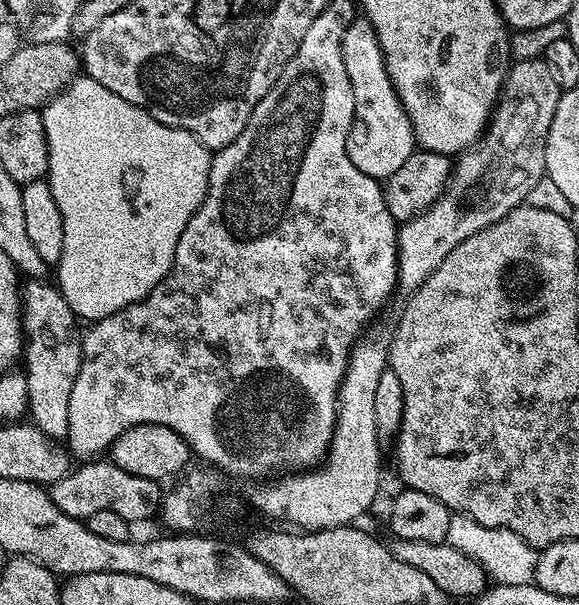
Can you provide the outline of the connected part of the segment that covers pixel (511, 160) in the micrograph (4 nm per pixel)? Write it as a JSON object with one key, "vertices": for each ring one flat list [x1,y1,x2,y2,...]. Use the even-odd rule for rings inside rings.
{"vertices":[[544,58,536,60,518,60,506,71,505,85,501,87,501,95,497,97,497,106,491,113,491,119,482,134,471,148,465,149,456,157,455,163,452,165,449,181,445,183,445,191,442,192,432,206,425,212,421,212,412,220,406,220,397,229,397,288,405,291,405,294,411,294,415,290,419,290,419,286,423,286,423,282,432,272,439,266,439,262,443,262,443,258,447,258,447,254,451,250,455,250,455,246,459,246,459,242,463,242,467,238,471,238,471,234,479,234,479,230,483,230,487,226,491,226,495,222,499,222,513,208,522,207,526,203,525,200,529,196,529,191,536,186,540,180,546,179,545,174,545,147,547,146,547,138,551,130,551,122,555,118,555,110,557,103,561,101,563,89,561,83,555,78,555,74,551,70,551,66,547,66]]}

